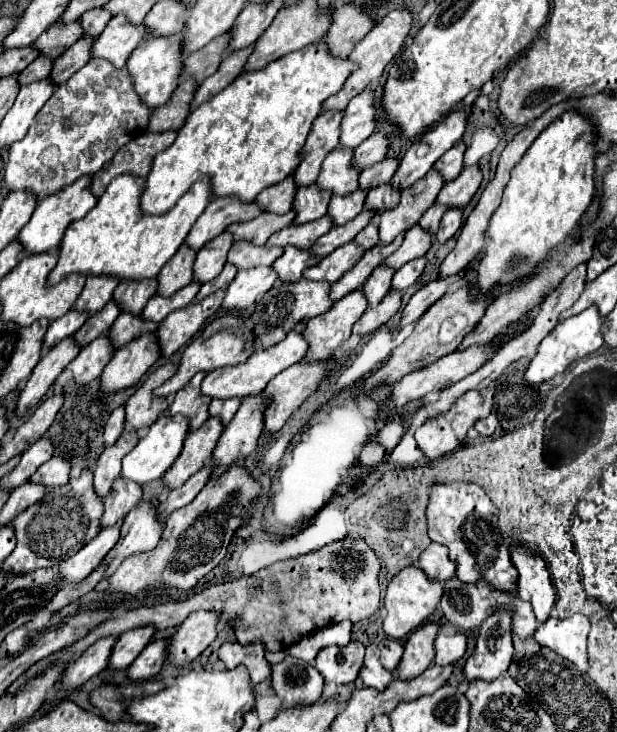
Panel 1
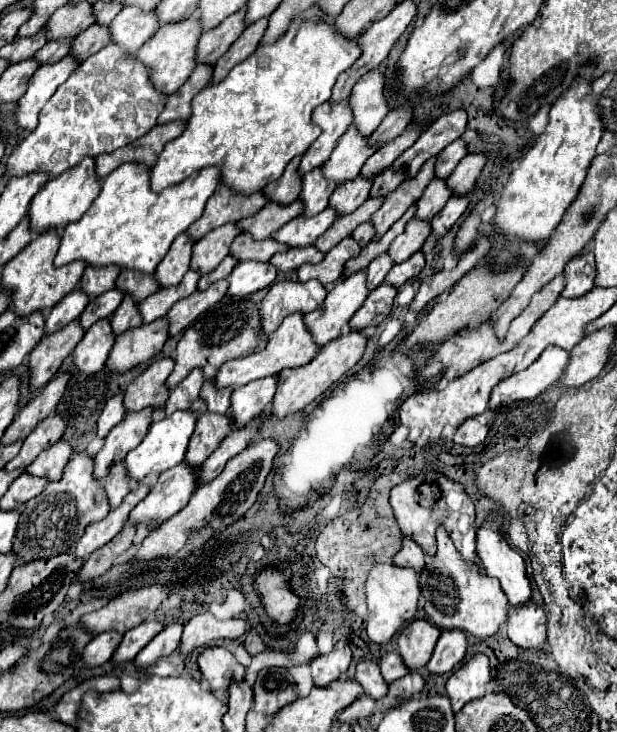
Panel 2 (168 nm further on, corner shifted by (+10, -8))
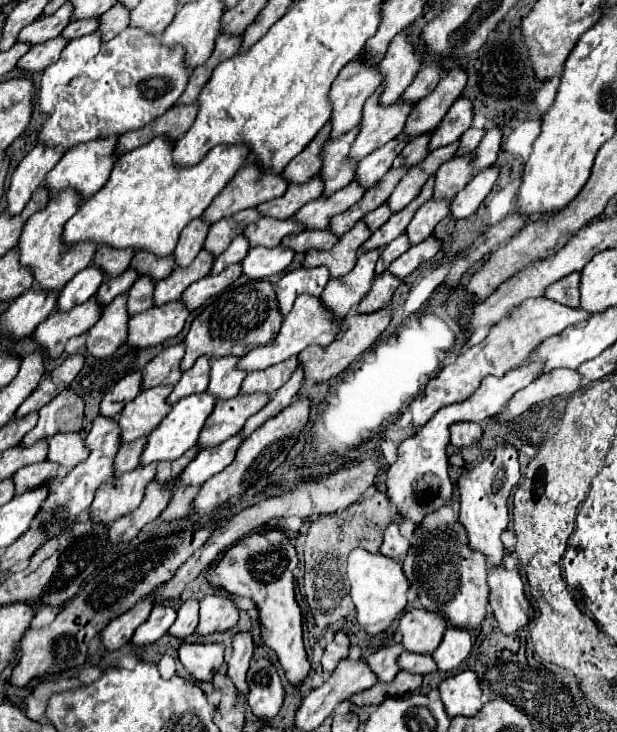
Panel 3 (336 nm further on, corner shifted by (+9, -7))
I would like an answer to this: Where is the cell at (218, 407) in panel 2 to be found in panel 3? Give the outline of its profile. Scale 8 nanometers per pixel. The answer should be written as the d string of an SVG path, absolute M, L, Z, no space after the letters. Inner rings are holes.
M212 358L210 362L210 386L208 394L212 394L216 400L230 400L238 394L242 380L246 378L246 372L236 368L238 358Z

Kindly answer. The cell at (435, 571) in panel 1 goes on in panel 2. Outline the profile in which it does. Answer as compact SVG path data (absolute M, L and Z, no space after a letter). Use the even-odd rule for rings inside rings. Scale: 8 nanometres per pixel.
M403 535L401 549L397 551L393 563L399 567L411 567L415 571L421 571L425 567L425 553L421 551L421 547L417 543L413 543L413 539Z

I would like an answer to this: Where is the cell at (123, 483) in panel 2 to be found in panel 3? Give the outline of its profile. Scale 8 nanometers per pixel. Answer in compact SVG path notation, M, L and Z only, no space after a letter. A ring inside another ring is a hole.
M138 438L138 442L120 446L116 458L114 458L114 474L122 476L134 468L138 468L138 454L142 454L142 446L146 444L146 438Z

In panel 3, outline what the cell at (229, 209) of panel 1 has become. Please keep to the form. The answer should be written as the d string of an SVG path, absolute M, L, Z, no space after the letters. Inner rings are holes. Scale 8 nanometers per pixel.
M246 164L204 210L202 218L206 224L214 224L240 210L256 208L262 202L280 198L286 192L286 188L288 184L282 176L274 178L274 174L262 174L258 166Z

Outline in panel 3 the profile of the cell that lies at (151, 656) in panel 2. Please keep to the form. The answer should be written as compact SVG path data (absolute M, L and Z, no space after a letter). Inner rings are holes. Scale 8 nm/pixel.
M188 600L180 606L178 610L178 618L176 622L170 626L168 636L170 638L186 638L196 630L198 624L198 602L196 600Z

